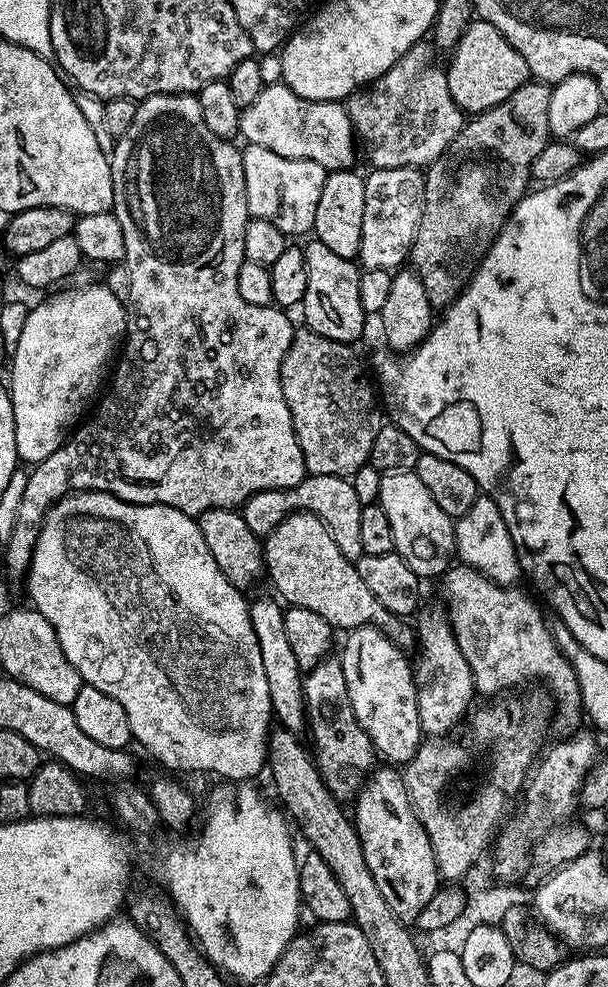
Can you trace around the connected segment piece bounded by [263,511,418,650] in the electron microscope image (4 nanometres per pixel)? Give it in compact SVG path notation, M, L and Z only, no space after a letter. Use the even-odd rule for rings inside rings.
M293 512L263 541L264 567L267 579L272 579L275 595L285 605L314 610L314 614L326 618L333 629L351 630L375 626L396 645L397 649L415 649L418 637L407 619L386 611L382 602L370 594L366 582L358 578L353 561L347 560L338 550L338 542L330 530L309 512Z

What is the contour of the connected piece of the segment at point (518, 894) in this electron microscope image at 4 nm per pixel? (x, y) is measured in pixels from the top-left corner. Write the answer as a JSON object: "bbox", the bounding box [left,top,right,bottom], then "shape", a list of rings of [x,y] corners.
{"bbox":[427,853,531,956],"shape":[[[484,853],[475,859],[474,866],[467,871],[465,879],[466,884],[471,887],[466,894],[466,906],[462,914],[456,918],[451,924],[432,930],[427,933],[429,948],[436,954],[452,954],[458,956],[466,941],[470,938],[471,931],[476,930],[479,926],[484,925],[501,925],[507,913],[514,907],[525,907],[531,901],[531,891],[529,892],[520,888],[518,884],[507,884],[504,882],[496,883],[496,886],[488,884],[488,878],[495,875],[495,861],[491,853]]]}

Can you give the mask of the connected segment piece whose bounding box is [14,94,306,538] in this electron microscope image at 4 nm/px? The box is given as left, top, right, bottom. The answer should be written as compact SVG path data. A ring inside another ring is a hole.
M192 94L147 96L145 100L139 101L130 128L124 136L115 141L115 144L116 149L111 149L110 152L114 182L112 208L118 222L122 222L122 235L126 238L126 254L123 263L128 264L126 283L129 288L129 298L126 304L130 309L130 323L126 329L122 353L115 365L117 368L112 386L104 400L102 398L95 405L91 415L69 435L63 446L54 450L50 458L35 465L27 473L28 481L26 490L22 492L22 506L18 506L14 533L29 532L29 537L32 538L40 533L40 527L44 525L44 516L52 509L53 504L57 504L64 496L71 496L73 492L109 492L111 496L131 504L162 504L182 510L188 516L196 518L200 513L208 512L211 508L239 509L254 494L275 488L293 488L298 486L298 482L306 479L302 446L298 444L290 406L286 406L280 381L282 362L290 350L294 335L292 320L288 317L291 315L276 306L250 306L250 302L246 302L246 298L242 298L238 290L238 274L245 262L246 226L250 219L246 202L246 182L240 157L241 149L235 148L232 140L218 138L218 134L213 134L207 128L202 118L200 101Z

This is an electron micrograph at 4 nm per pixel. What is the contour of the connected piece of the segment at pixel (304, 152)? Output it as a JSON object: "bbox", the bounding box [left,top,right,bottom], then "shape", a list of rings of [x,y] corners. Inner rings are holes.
{"bbox":[239,82,356,170],"shape":[[[283,82],[275,83],[265,86],[258,94],[258,98],[254,98],[254,102],[243,105],[239,135],[245,136],[248,144],[266,146],[274,150],[274,154],[282,154],[282,158],[318,162],[318,166],[326,170],[352,168],[356,160],[355,154],[352,153],[354,129],[348,117],[347,107],[343,103],[330,100],[304,100],[298,94],[294,94],[294,90],[290,90]]]}

